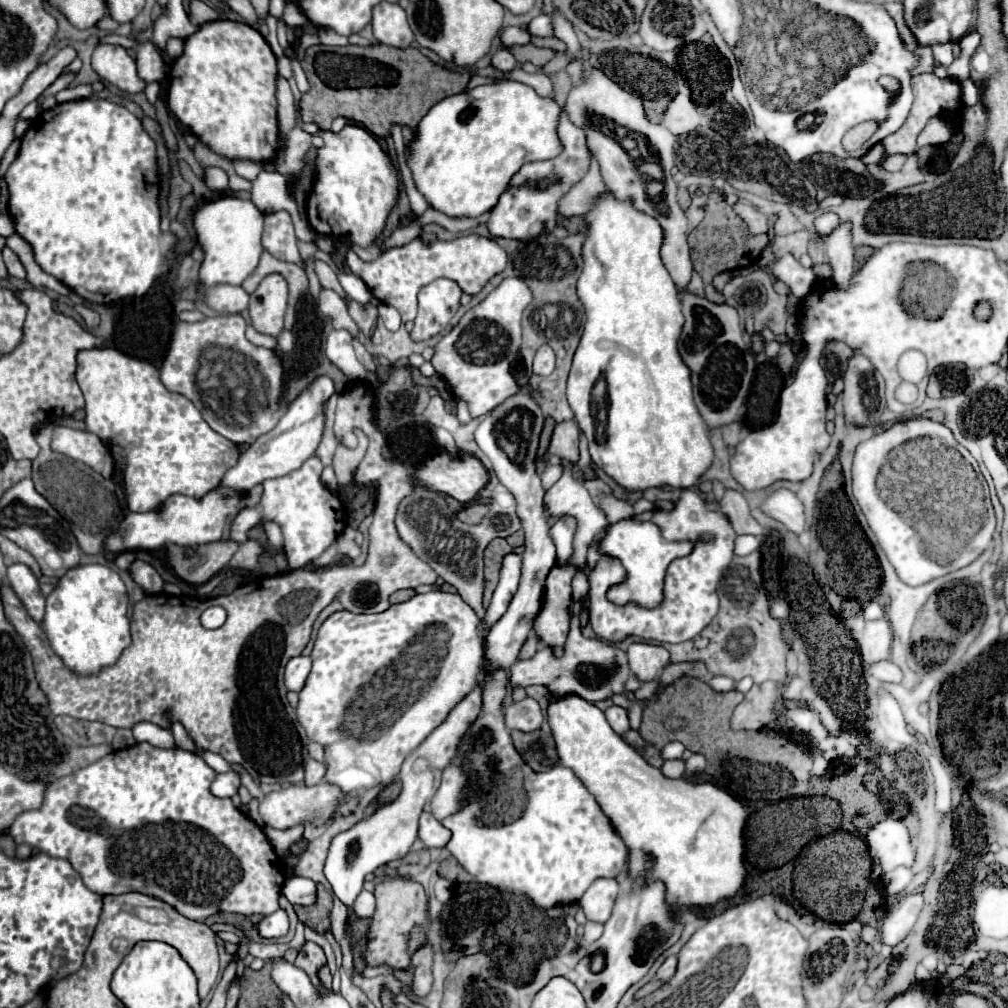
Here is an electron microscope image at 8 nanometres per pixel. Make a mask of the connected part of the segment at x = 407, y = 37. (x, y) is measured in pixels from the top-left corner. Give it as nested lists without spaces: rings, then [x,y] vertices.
[[[379,2],[373,8],[373,34],[381,44],[395,48],[407,48],[413,42],[405,10],[391,2]]]

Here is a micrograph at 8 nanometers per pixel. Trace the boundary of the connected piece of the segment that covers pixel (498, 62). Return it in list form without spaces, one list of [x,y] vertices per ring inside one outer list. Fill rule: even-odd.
[[[501,48],[493,54],[493,60],[491,60],[491,66],[501,70],[501,72],[509,72],[517,66],[517,60],[513,58],[513,54],[507,50],[507,48]]]

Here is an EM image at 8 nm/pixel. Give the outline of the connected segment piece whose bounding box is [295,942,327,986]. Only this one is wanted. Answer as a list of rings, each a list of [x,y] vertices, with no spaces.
[[[305,942],[305,946],[303,946],[303,950],[299,952],[295,964],[309,974],[309,978],[311,978],[311,982],[313,982],[315,986],[321,986],[321,980],[319,980],[317,972],[319,972],[319,968],[321,968],[323,964],[327,964],[327,958],[325,958],[325,952],[323,952],[321,946],[317,946],[315,942]]]

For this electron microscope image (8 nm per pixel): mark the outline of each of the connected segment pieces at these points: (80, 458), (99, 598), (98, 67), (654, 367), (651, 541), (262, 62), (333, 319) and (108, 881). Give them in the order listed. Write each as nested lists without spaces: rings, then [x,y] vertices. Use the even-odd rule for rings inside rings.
[[[55,432],[51,448],[77,462],[87,464],[91,470],[97,470],[97,474],[103,474],[105,478],[113,474],[113,456],[109,448],[91,432]]]
[[[103,564],[77,566],[71,568],[47,596],[43,628],[55,654],[59,654],[73,672],[95,674],[115,664],[131,644],[127,606],[125,584],[115,570]]]
[[[99,44],[93,50],[91,66],[101,80],[117,86],[123,92],[139,92],[145,88],[145,82],[137,76],[135,60],[123,46]]]
[[[605,190],[591,206],[591,210],[585,214],[585,222],[587,222],[587,236],[581,248],[581,256],[583,256],[583,272],[577,280],[577,296],[581,300],[581,304],[585,306],[585,314],[587,314],[587,322],[583,328],[583,336],[579,342],[579,348],[575,352],[573,358],[573,368],[569,374],[569,382],[567,382],[567,400],[575,412],[575,420],[579,424],[579,428],[585,432],[585,436],[589,438],[589,450],[591,450],[591,460],[603,468],[617,484],[621,484],[627,490],[645,490],[645,488],[661,488],[661,486],[671,486],[671,488],[691,488],[697,484],[697,480],[705,474],[705,470],[711,466],[713,462],[713,448],[709,442],[709,434],[707,434],[707,426],[693,402],[693,390],[691,390],[691,374],[689,368],[685,366],[685,362],[681,362],[681,356],[677,354],[677,338],[681,336],[681,328],[685,324],[683,312],[681,312],[681,302],[677,300],[677,288],[667,272],[667,268],[661,262],[661,244],[663,244],[663,230],[661,224],[637,210],[633,206],[631,200],[617,200],[613,196],[613,192]],[[605,374],[607,380],[607,398],[609,398],[609,408],[607,408],[607,426],[605,426],[605,438],[597,440],[597,430],[595,430],[595,416],[591,412],[591,390],[595,386],[595,382],[599,380],[599,376]]]
[[[623,518],[607,526],[605,536],[599,540],[599,554],[617,558],[625,568],[625,580],[607,590],[609,602],[617,606],[637,604],[643,608],[657,608],[663,602],[663,580],[669,564],[677,558],[689,556],[695,542],[667,542],[661,536],[661,528],[653,522],[641,522],[639,518]]]
[[[207,22],[185,40],[183,54],[173,62],[169,72],[169,110],[189,126],[193,134],[207,144],[213,152],[229,160],[253,160],[269,162],[277,156],[277,100],[275,100],[275,80],[277,80],[277,60],[265,42],[265,38],[251,26],[237,22]]]
[[[321,290],[317,304],[319,304],[321,316],[323,316],[333,328],[343,328],[343,330],[347,330],[353,338],[357,338],[359,328],[357,328],[357,324],[351,320],[351,316],[347,314],[345,300],[341,300],[333,290]]]
[[[141,742],[125,750],[113,750],[91,766],[55,780],[43,806],[19,814],[9,828],[9,836],[15,844],[29,844],[53,858],[69,860],[85,886],[101,896],[139,892],[199,922],[217,912],[267,916],[279,910],[285,864],[277,858],[265,832],[235,808],[231,798],[211,794],[209,786],[215,778],[217,772],[195,752],[165,750]]]

